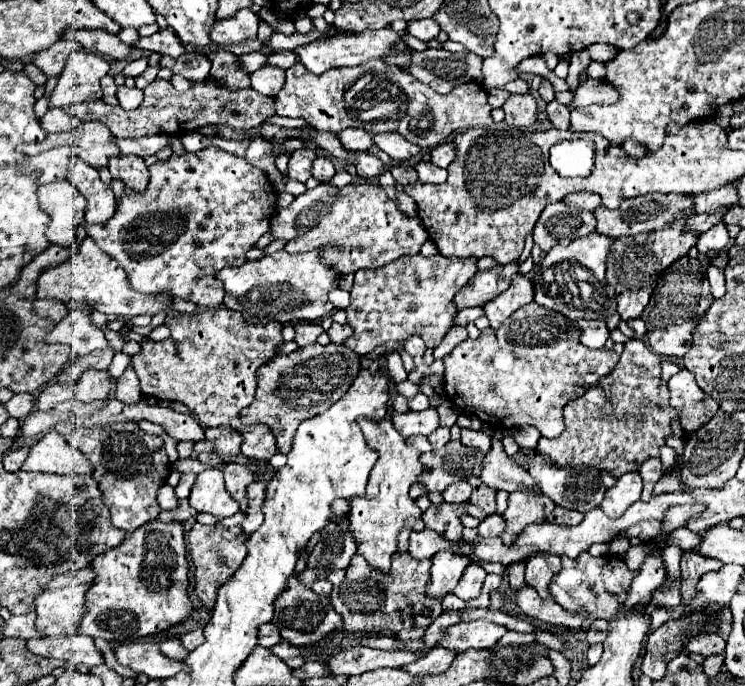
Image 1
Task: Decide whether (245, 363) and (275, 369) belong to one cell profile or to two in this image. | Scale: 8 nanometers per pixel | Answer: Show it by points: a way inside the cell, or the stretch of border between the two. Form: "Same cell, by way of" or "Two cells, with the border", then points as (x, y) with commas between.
Two cells, with the border (278, 355), (259, 367), (256, 374), (258, 387), (256, 388), (255, 398), (251, 405), (240, 412), (240, 416), (243, 419)

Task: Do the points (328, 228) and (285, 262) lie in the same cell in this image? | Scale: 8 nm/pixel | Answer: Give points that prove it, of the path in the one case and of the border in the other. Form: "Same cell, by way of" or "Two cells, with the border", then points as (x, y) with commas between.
Two cells, with the border (285, 248), (285, 251), (292, 254), (323, 250), (322, 262), (334, 267), (334, 270), (339, 271), (342, 276)

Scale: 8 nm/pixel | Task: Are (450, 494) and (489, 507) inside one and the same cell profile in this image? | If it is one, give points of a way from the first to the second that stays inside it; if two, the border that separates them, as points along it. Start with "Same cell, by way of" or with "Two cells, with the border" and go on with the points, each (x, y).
Two cells, with the border (467, 480), (470, 483), (470, 486), (472, 487), (472, 493), (469, 502)

